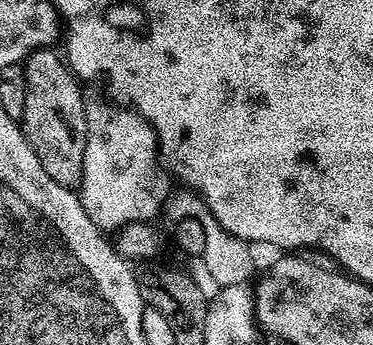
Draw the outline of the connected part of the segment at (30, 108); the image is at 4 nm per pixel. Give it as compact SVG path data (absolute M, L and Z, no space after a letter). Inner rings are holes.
M42 49L32 51L25 58L25 81L27 97L23 105L23 117L19 121L25 140L35 149L35 157L39 157L39 165L43 165L47 177L51 181L59 181L59 185L70 189L80 188L83 177L83 149L87 137L85 124L86 96L81 96L82 84L76 75L69 70L56 50Z

